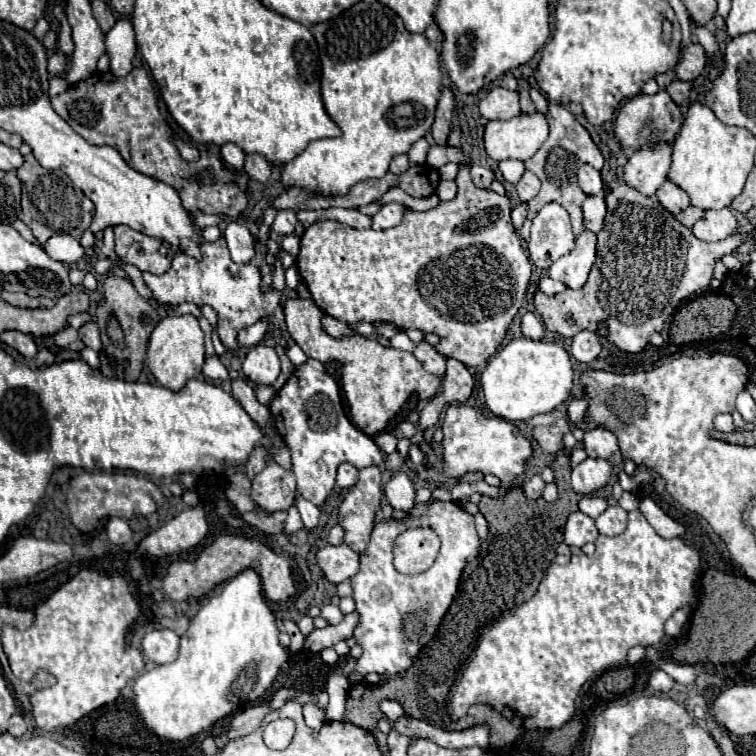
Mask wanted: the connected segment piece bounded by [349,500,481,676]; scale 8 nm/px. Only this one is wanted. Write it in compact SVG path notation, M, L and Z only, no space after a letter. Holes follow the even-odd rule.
M431 500L427 504L417 504L411 510L409 522L395 522L389 518L375 524L371 542L361 554L361 570L349 578L359 615L359 625L353 637L363 649L355 664L361 674L377 672L381 676L397 676L411 668L421 648L435 638L443 616L453 604L463 568L479 554L479 548L481 540L477 536L473 516L455 502ZM417 526L431 528L439 536L441 548L437 560L421 574L399 574L393 566L395 538L407 528Z

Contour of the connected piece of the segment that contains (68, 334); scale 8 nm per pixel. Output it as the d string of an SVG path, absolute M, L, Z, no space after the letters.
M71 326L55 332L51 338L53 338L53 342L59 348L69 348L69 350L77 350L77 352L81 352L85 348L83 342L81 342L81 338L79 338L79 332L75 328L71 328Z

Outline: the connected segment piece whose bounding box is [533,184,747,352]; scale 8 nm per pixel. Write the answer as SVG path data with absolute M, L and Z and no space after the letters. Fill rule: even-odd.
M619 184L607 194L607 222L603 230L597 234L597 260L591 268L589 280L583 288L571 290L567 288L561 294L547 296L543 292L535 292L533 306L535 312L543 318L547 330L557 332L565 338L573 338L581 330L597 332L605 326L609 342L613 342L623 352L641 352L647 344L653 332L661 332L665 320L677 312L681 302L689 300L691 296L701 296L707 292L707 286L713 278L713 266L715 262L735 252L747 238L747 234L731 234L725 240L719 242L703 242L695 238L695 234L685 228L669 210L665 210L655 198L647 198L639 194L637 190L631 190L627 184ZM569 316L573 316L575 324L569 322Z

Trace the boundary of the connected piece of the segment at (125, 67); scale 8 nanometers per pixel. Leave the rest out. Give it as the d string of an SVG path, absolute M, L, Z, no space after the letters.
M127 18L119 20L107 34L105 47L109 56L109 71L115 76L123 76L131 72L131 60L137 53L137 44L133 26Z

